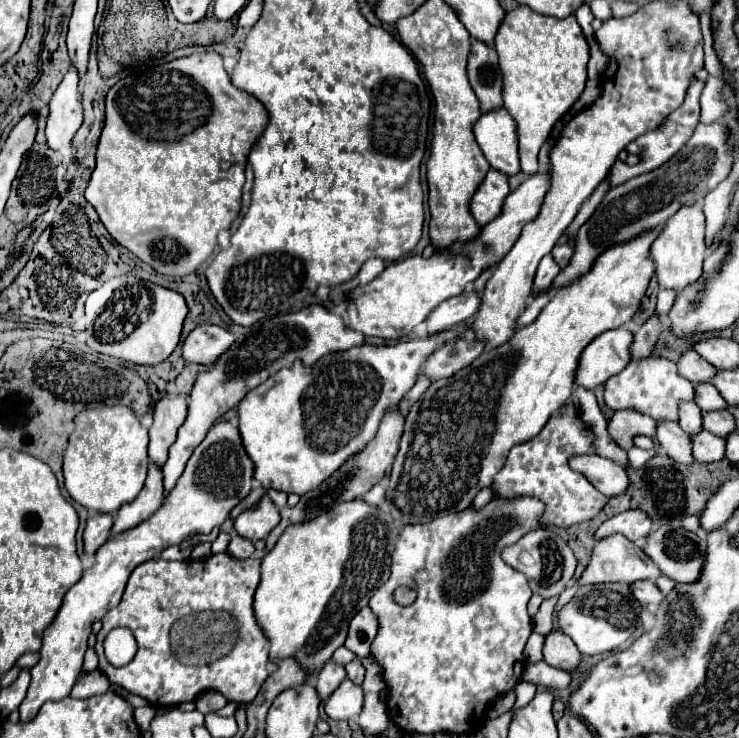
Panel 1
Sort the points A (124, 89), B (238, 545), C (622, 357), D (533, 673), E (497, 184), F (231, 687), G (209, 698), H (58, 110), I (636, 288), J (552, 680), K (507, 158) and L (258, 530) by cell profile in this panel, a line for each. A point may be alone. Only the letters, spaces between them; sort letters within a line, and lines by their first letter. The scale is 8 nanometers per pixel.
A
B
C
D J
E
F
G
H
I
K
L

